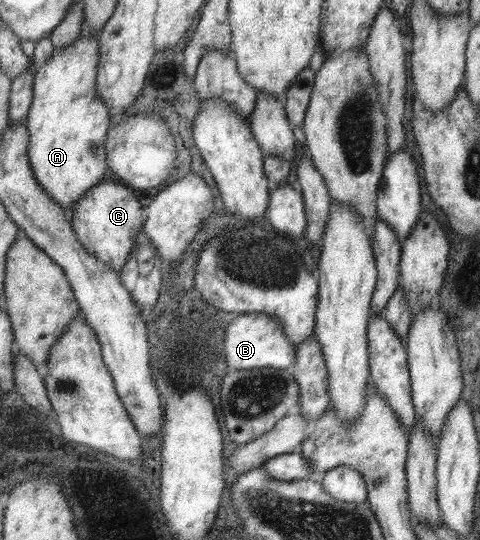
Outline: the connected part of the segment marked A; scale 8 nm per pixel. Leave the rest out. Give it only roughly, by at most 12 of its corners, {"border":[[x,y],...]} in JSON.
{"border":[[99,35],[35,68],[35,180],[70,216],[110,176]]}

